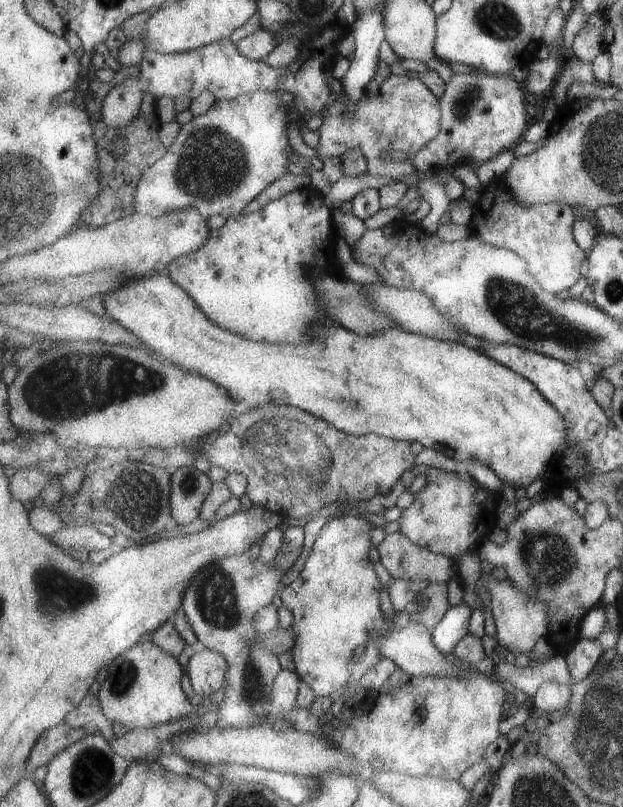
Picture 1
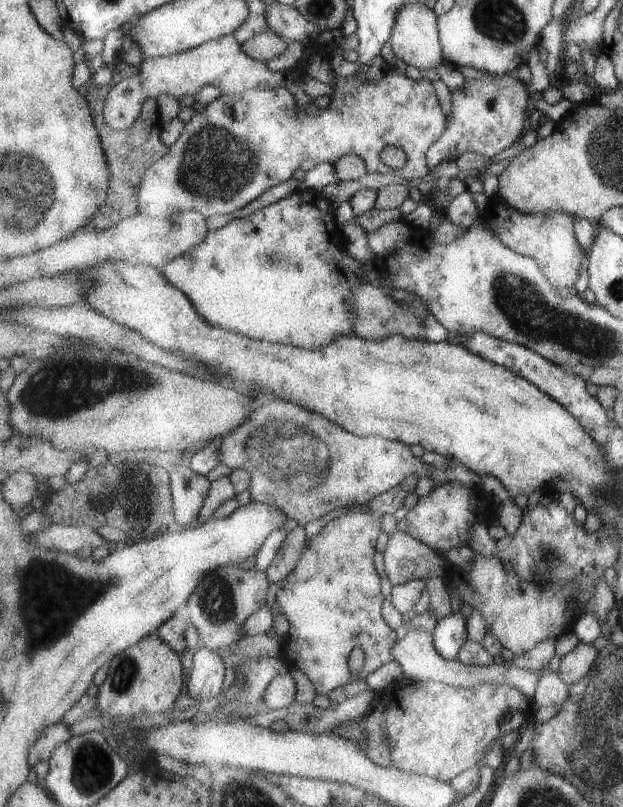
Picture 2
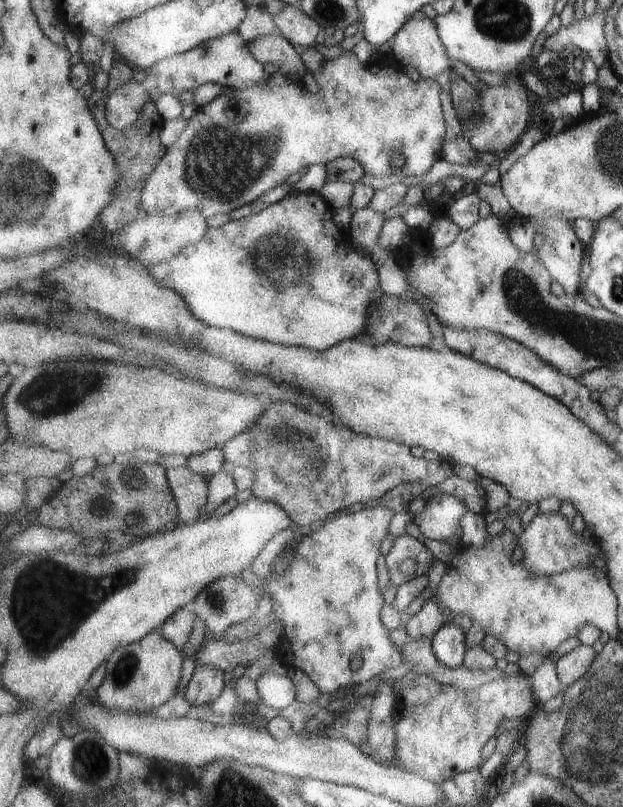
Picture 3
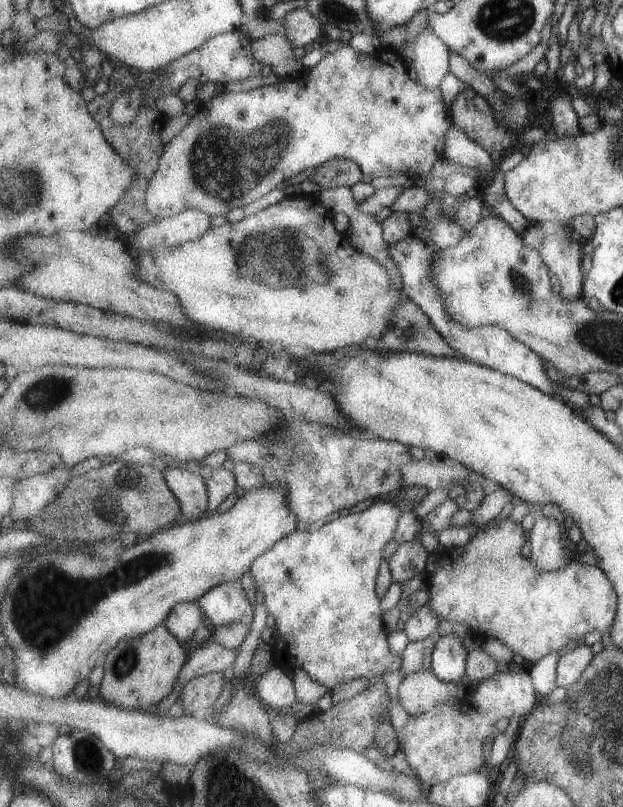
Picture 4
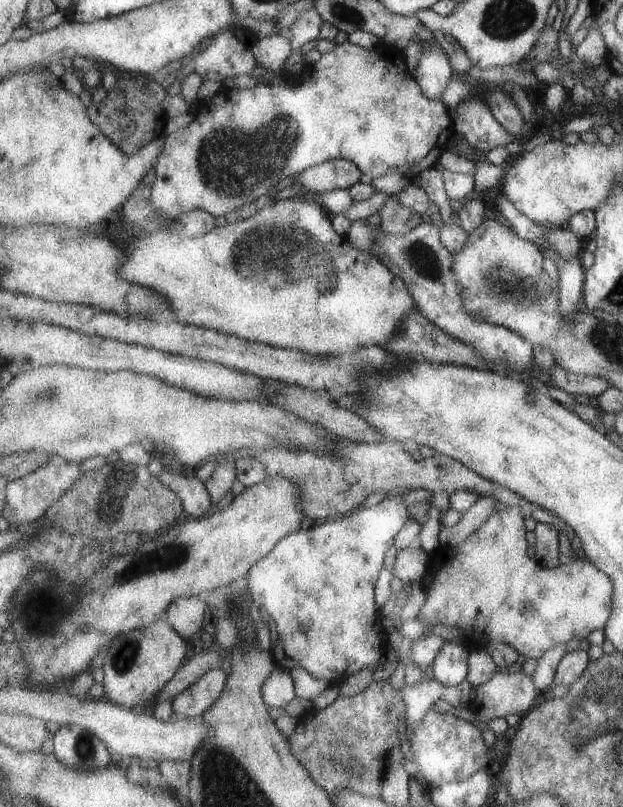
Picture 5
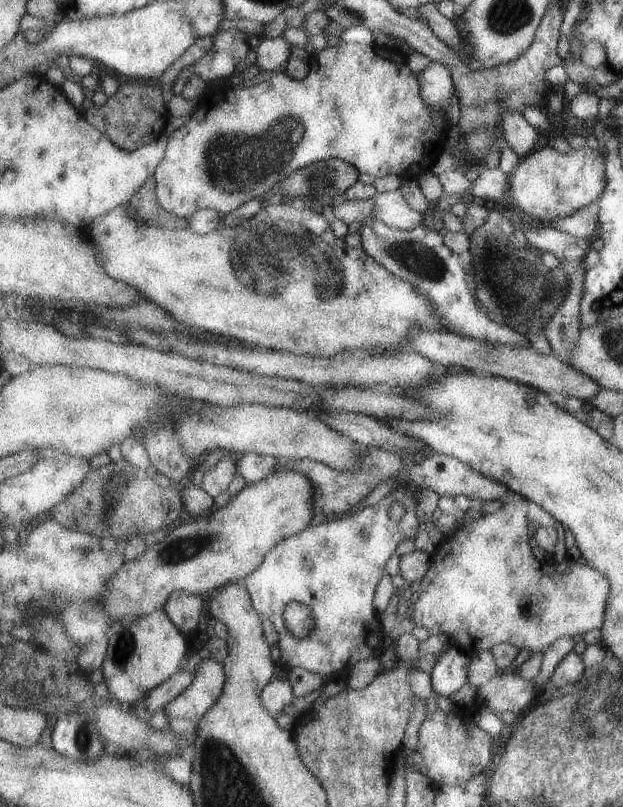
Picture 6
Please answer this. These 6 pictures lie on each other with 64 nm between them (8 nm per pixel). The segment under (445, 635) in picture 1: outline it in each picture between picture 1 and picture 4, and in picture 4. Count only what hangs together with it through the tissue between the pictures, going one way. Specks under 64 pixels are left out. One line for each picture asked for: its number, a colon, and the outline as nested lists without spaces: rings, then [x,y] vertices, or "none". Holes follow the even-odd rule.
2: [[[451,612],[447,618],[441,620],[437,630],[433,632],[433,638],[433,644],[439,650],[439,654],[453,662],[459,658],[461,648],[469,640],[469,622],[461,614]]]
3: [[[447,622],[433,638],[433,652],[443,666],[449,666],[449,668],[465,666],[467,650],[469,650],[467,632],[463,632],[459,626],[451,622]]]
4: [[[443,636],[433,654],[431,672],[449,684],[459,684],[467,676],[469,650],[461,638]]]

